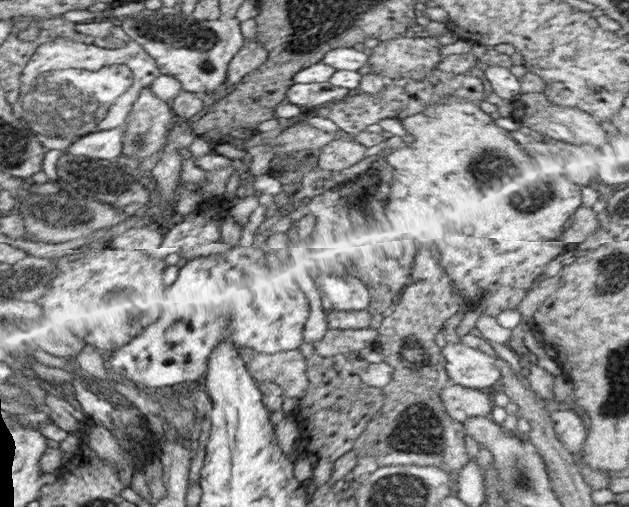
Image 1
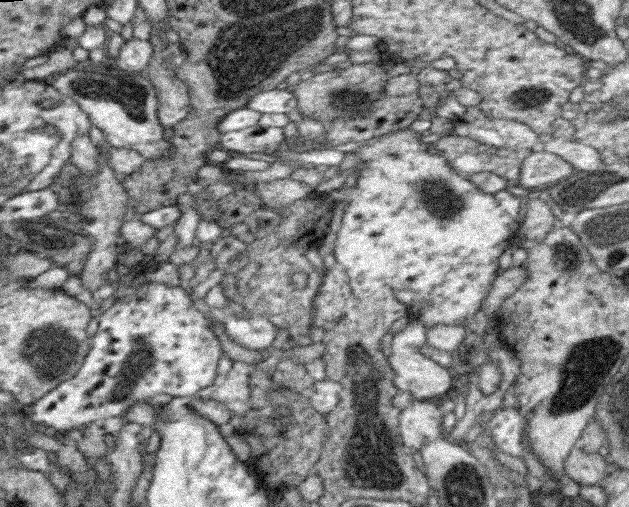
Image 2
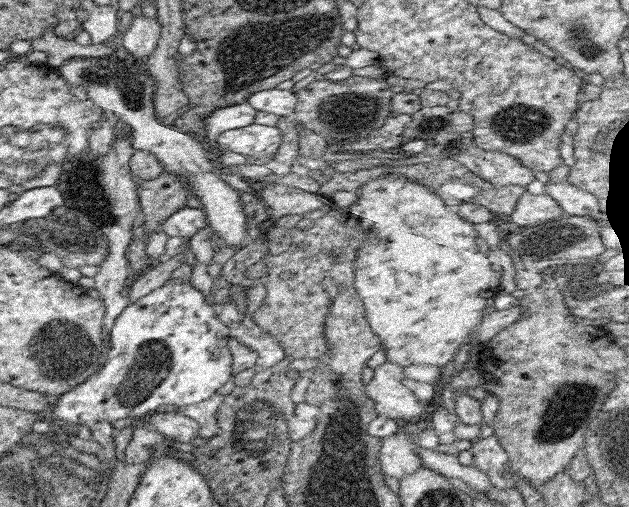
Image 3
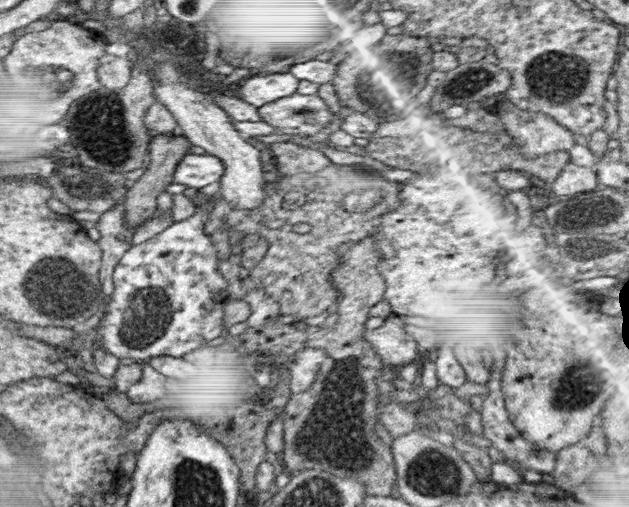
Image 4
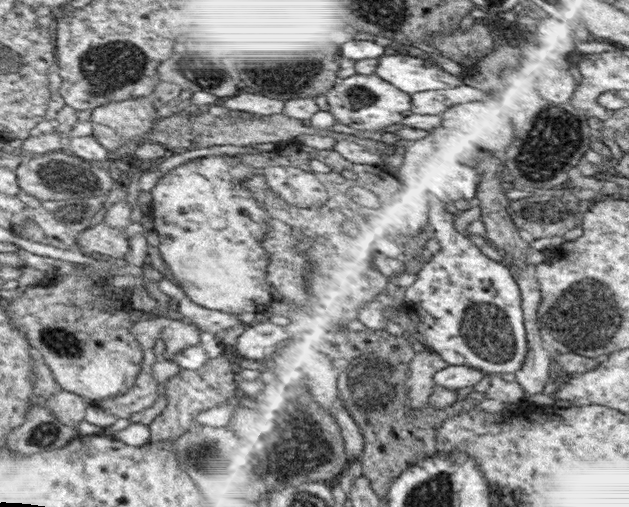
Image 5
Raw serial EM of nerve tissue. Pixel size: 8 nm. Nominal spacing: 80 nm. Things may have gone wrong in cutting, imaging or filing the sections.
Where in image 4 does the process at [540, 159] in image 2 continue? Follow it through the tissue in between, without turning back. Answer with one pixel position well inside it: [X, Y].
[573, 181]

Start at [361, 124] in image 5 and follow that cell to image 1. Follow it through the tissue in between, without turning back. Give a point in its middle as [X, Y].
[315, 96]

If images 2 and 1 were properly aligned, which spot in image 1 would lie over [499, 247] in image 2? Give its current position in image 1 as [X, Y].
[558, 255]

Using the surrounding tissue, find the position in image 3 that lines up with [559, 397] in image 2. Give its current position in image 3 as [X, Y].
[536, 432]

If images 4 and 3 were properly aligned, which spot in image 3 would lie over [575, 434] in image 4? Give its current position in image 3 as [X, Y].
[566, 458]

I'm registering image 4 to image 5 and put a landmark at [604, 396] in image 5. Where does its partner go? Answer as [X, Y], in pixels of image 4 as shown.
[37, 367]

